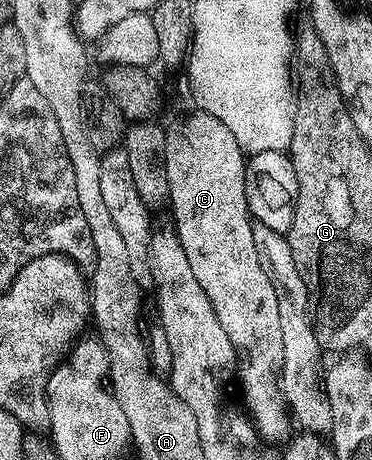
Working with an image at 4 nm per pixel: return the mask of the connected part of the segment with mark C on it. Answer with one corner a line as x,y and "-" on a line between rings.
202,111
194,112
166,126
165,175
169,179
169,210
175,216
173,228
185,251
185,259
189,259
189,268
193,270
197,283
201,283
201,291
209,295
213,311
221,327
225,327
229,343
235,348
239,385
243,388
243,401
248,409
246,412
256,434
264,442
283,443
293,433
293,418
279,390
279,372
285,359
285,350
277,312
277,294
269,284
265,271
261,271
261,261
257,259
257,249
253,247
253,223
247,212
245,195
247,157
237,139
233,139
233,131
229,131
221,119
213,119
213,115

